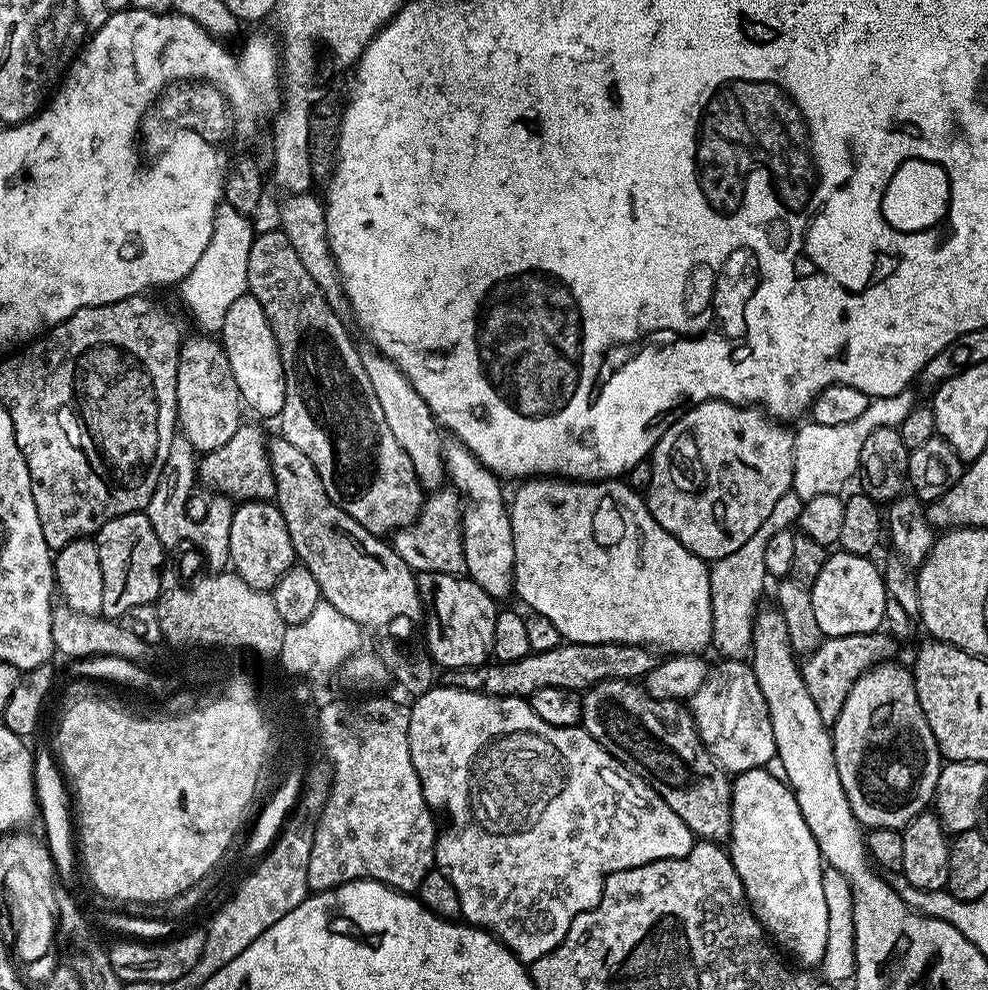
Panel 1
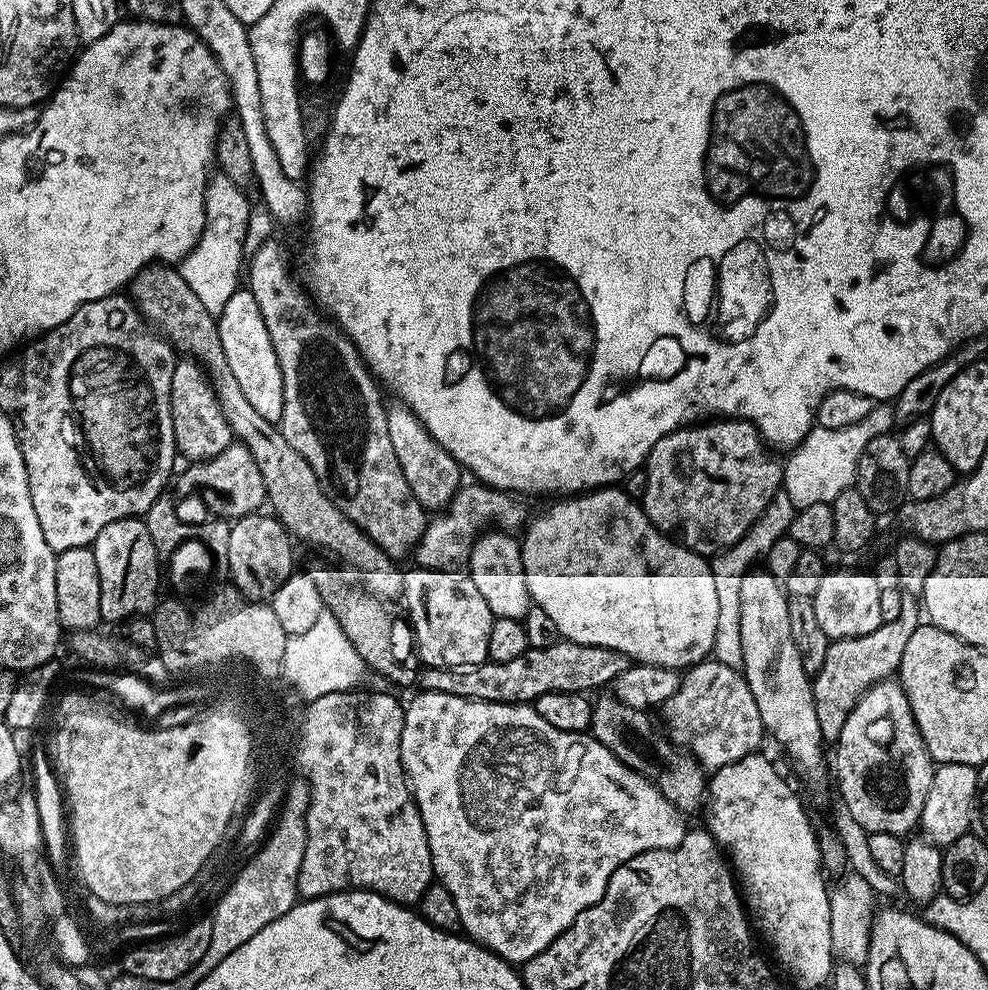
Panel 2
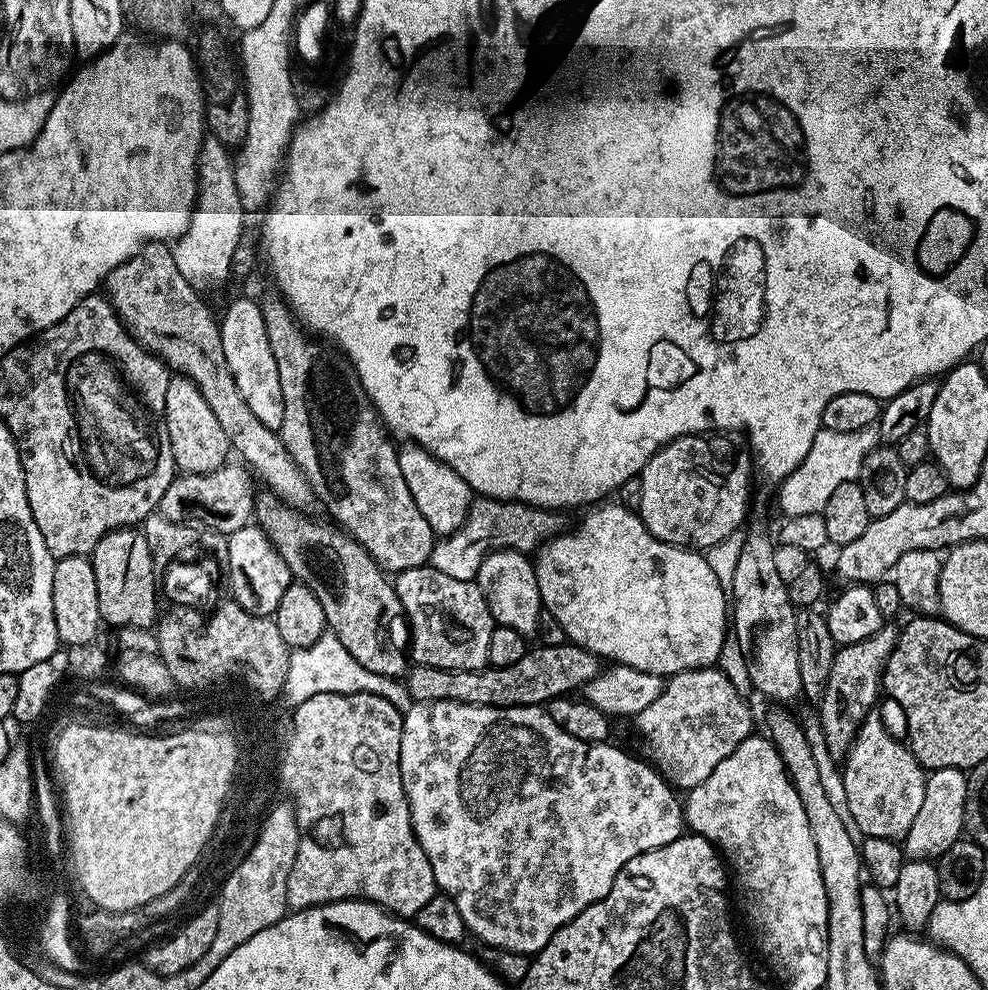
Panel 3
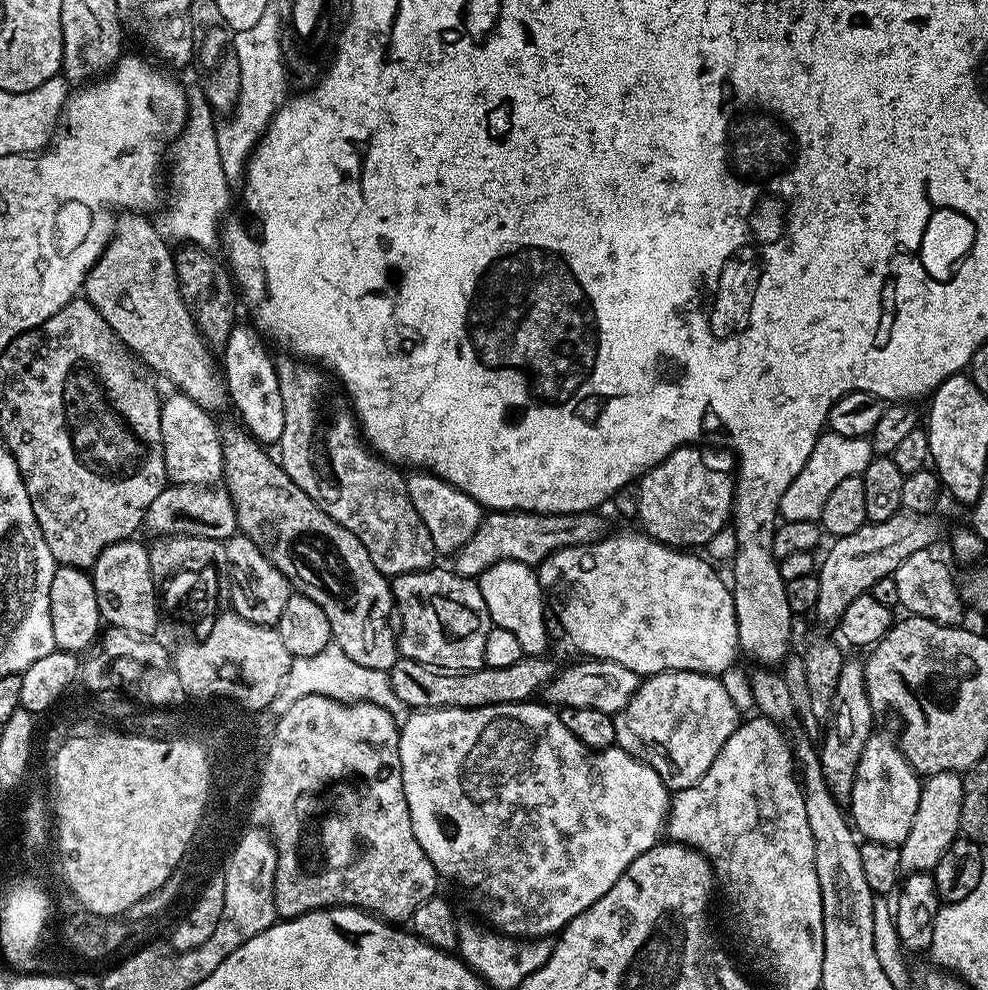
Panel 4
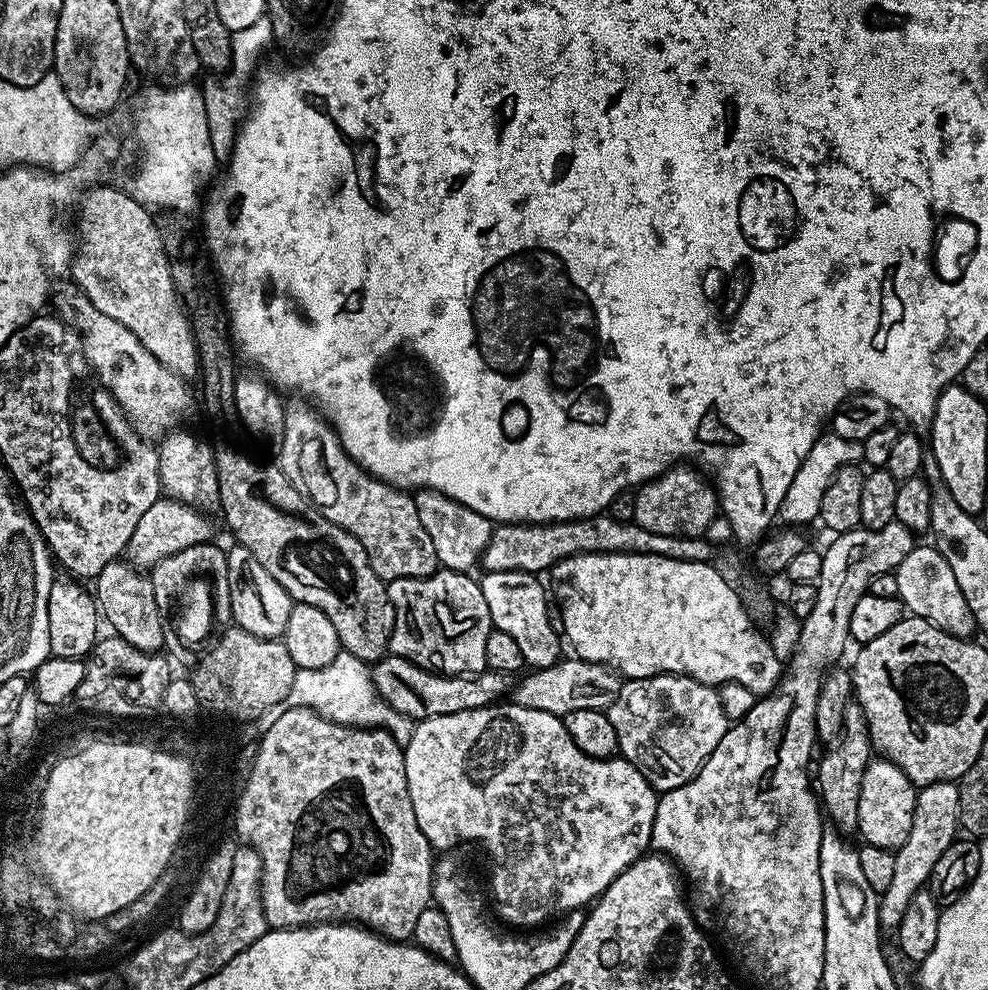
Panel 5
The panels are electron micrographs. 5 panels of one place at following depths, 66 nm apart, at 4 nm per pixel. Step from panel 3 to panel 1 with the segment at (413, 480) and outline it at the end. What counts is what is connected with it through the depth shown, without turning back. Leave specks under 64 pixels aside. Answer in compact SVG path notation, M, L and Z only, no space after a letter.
M361 343L359 349L362 366L366 366L366 378L370 378L370 386L378 398L378 406L382 406L382 415L390 425L398 446L402 446L402 450L406 452L406 458L410 458L421 488L439 490L445 487L446 473L444 471L444 449L442 439L440 440L441 433L438 431L436 419L432 417L432 411L426 406L422 394L418 394L414 386L410 386L410 380L406 378L406 374L402 374L400 367L390 358L383 356L373 344Z

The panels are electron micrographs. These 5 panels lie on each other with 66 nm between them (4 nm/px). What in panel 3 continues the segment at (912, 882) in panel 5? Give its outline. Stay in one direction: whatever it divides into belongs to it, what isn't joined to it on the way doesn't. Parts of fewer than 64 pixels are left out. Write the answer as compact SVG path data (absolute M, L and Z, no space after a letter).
M934 768L927 773L924 785L926 794L922 794L922 806L914 817L914 826L910 826L904 835L902 847L907 859L935 861L965 835L964 807L968 778L959 768Z

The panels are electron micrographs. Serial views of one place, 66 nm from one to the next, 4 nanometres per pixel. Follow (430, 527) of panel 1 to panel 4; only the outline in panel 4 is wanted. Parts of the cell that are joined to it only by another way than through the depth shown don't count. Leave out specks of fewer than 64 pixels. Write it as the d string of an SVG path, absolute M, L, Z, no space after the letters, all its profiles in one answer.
M493 512L485 515L474 538L455 553L455 571L461 576L479 578L491 564L513 560L538 566L550 554L563 548L586 546L598 542L609 533L607 522L600 512L575 512L574 514L542 514L541 512Z

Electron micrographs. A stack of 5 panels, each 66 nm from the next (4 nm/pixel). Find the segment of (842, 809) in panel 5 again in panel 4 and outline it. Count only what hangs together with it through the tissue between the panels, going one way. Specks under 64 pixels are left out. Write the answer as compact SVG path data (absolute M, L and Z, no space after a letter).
M845 659L842 666L842 674L838 674L838 690L834 690L834 702L832 703L831 717L836 719L836 724L830 720L826 726L832 732L823 729L822 740L827 742L828 748L819 745L819 755L822 766L822 775L829 787L830 794L841 805L847 805L852 799L854 790L854 774L858 770L858 762L862 758L862 746L874 735L874 730L868 726L868 709L873 707L870 698L866 694L866 682L864 681L864 665L858 659Z

